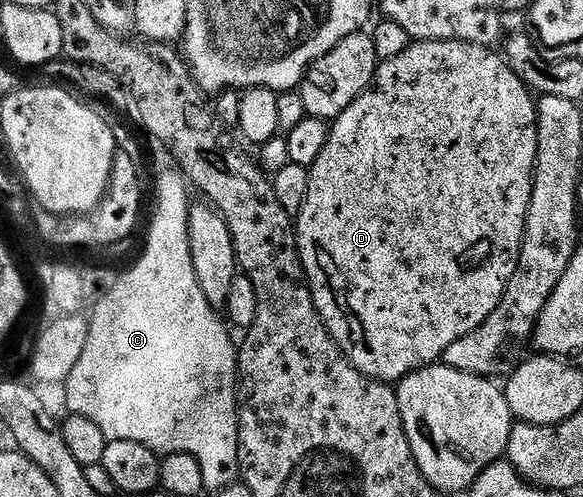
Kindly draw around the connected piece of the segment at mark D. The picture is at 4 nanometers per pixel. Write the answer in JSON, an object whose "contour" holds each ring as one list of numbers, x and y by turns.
{"contour":[[414,41,410,43,402,53,394,58,383,60,379,64,376,72,373,74,374,86,363,88,362,93,339,117,333,118,332,124,328,129,326,144,316,157,314,164,309,166,308,172,310,178,306,187,306,197,302,200,300,208,296,213,296,232,303,236,301,248,301,257,306,264,306,270,310,275,323,273,324,276,330,277,330,282,326,285,326,297,320,295,314,297,314,306,318,308,318,314,326,322,326,329,334,337,335,343,342,349,342,354,347,357,359,371,369,377,375,377,378,381,387,383,397,383,406,376,412,369,417,369,427,363,434,363,445,354,446,349,456,338,463,336,475,329,498,308,499,301,502,300,507,292,506,276,510,273,510,264,515,264,519,256,524,234,526,232,526,212,530,206,530,196,534,186,534,160,538,154,538,111,536,108,535,98,531,90,527,89,524,82,510,70,501,56,494,54,493,48,484,45,473,45,471,41]]}

